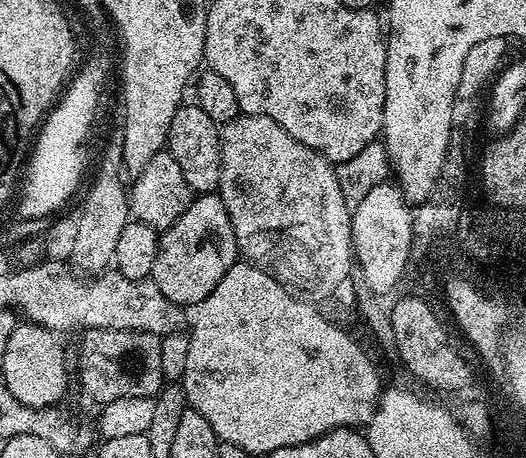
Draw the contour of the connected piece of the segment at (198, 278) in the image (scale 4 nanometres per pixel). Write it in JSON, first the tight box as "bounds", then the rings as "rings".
{"bounds":[151,193,238,308],"rings":[[[220,193],[203,194],[194,197],[187,212],[183,212],[171,228],[160,231],[159,256],[155,256],[151,281],[157,285],[159,292],[163,292],[163,296],[167,296],[167,300],[193,308],[215,292],[215,284],[227,276],[238,258],[235,228],[231,224],[231,216],[227,216]]]}

